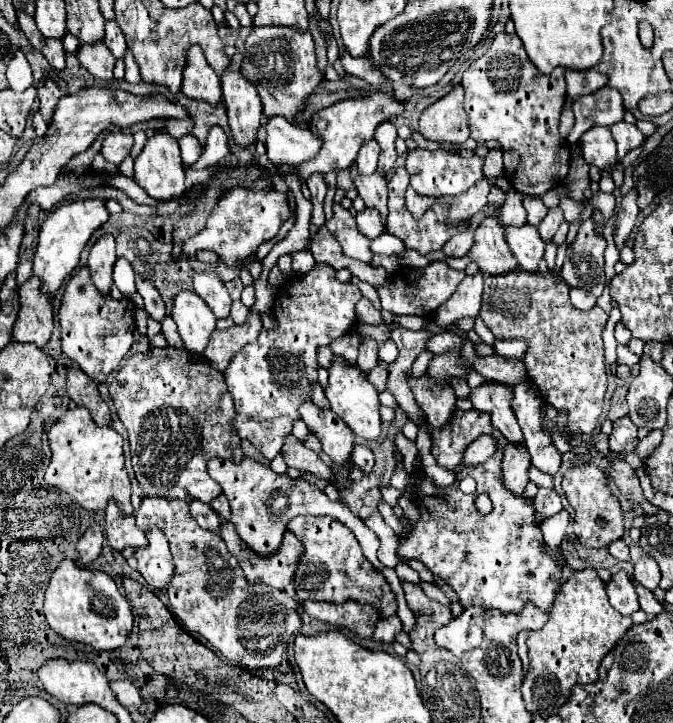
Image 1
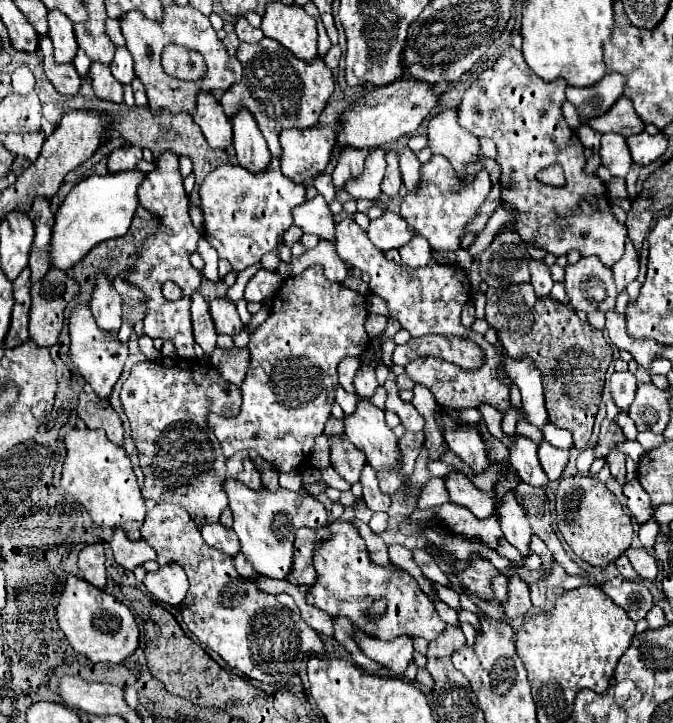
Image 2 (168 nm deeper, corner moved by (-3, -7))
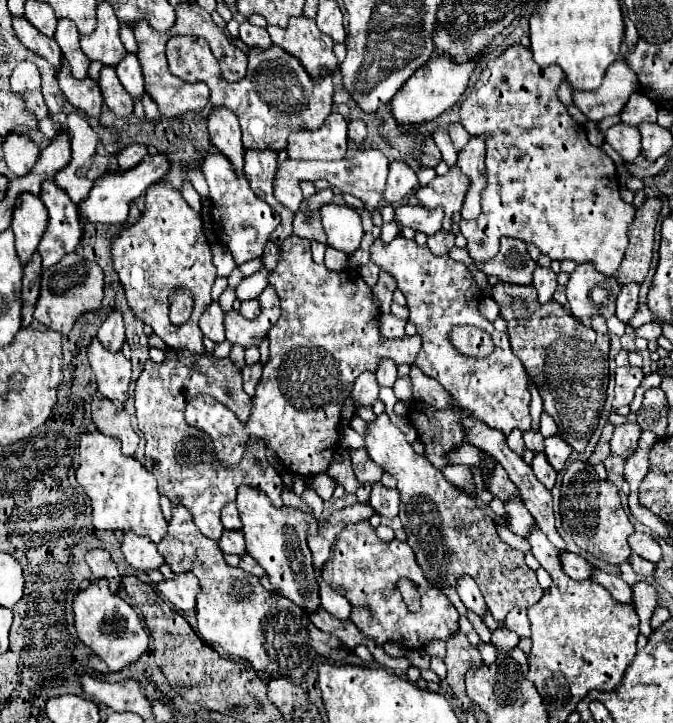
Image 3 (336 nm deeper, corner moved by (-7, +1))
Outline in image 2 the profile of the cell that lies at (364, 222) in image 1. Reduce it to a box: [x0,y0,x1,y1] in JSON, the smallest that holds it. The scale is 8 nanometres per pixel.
[369,212,415,252]

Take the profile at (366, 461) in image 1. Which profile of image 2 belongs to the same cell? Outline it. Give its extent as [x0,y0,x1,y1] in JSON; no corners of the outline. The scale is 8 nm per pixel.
[361,464,391,512]

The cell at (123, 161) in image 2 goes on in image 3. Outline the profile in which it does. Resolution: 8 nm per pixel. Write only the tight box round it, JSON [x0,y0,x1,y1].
[117,144,147,170]

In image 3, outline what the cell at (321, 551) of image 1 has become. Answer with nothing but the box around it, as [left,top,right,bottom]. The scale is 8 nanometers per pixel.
[321,520,459,650]

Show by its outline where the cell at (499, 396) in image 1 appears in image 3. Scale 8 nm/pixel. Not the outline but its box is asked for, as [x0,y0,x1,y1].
[531,452,557,490]

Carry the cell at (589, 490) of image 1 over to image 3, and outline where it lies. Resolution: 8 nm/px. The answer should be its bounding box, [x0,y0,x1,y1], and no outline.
[561,462,633,564]

